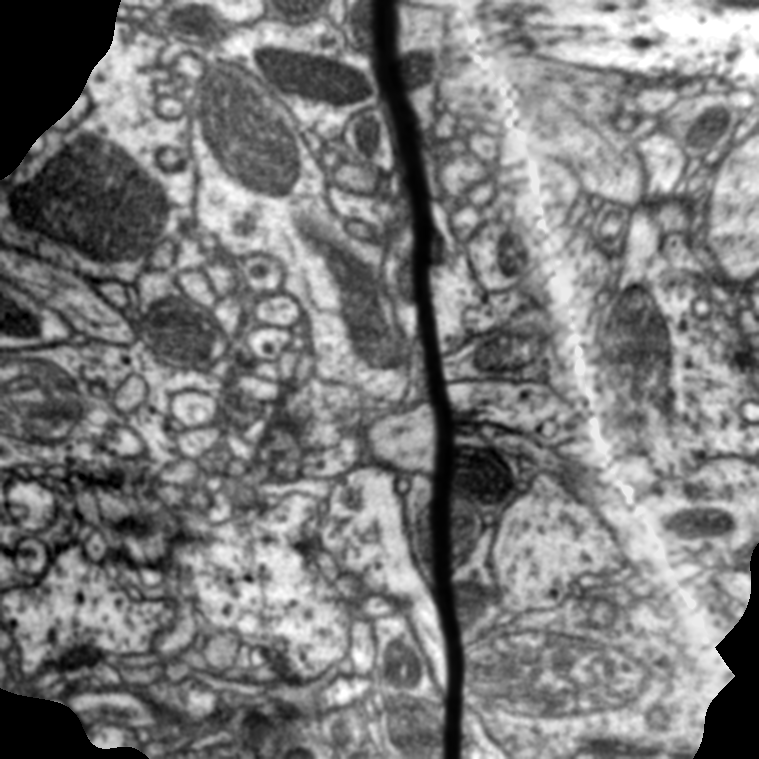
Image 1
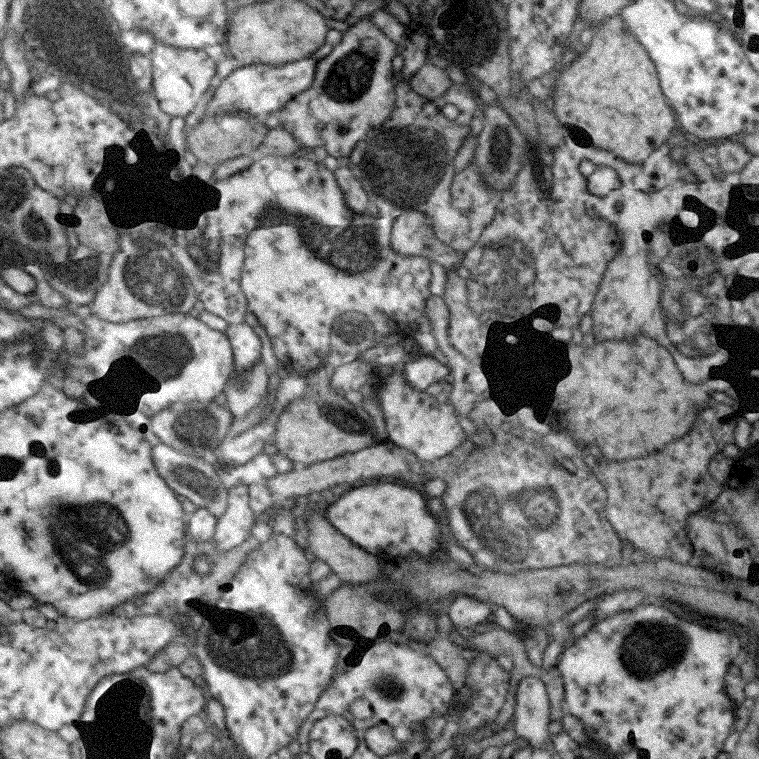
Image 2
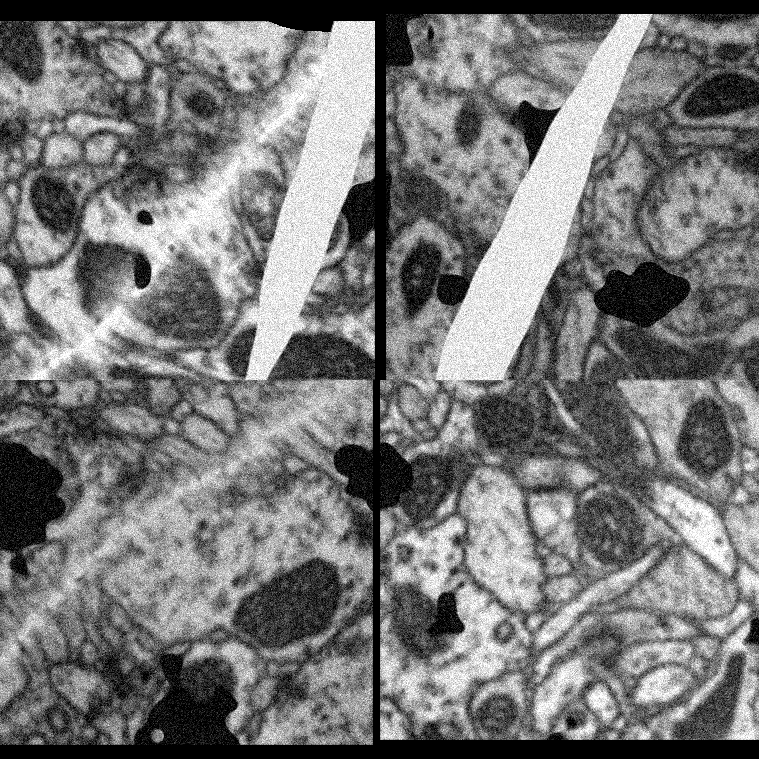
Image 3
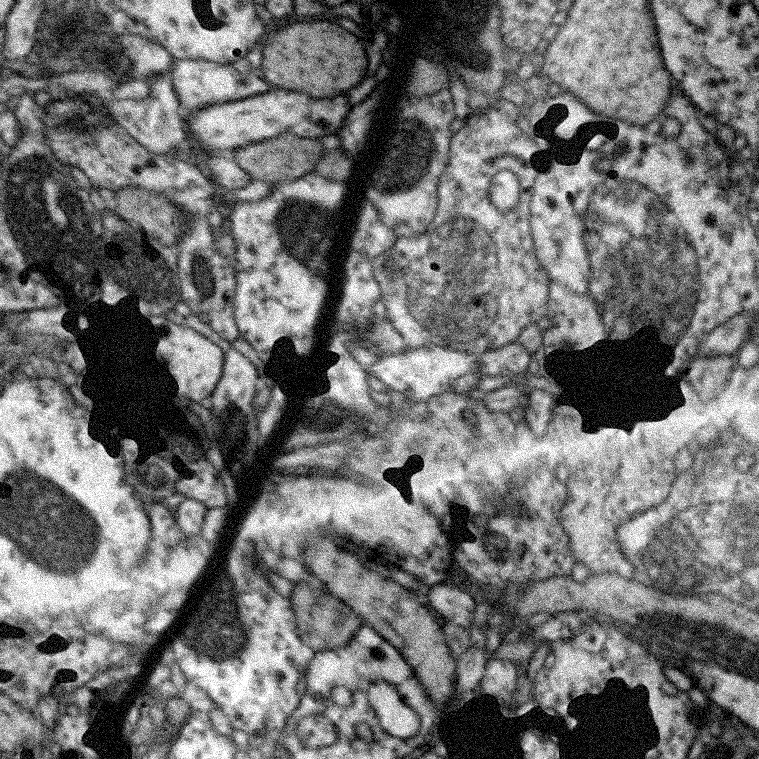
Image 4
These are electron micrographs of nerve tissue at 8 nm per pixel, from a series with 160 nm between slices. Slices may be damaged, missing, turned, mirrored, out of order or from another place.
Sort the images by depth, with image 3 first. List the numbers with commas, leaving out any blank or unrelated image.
3, 1, 4, 2

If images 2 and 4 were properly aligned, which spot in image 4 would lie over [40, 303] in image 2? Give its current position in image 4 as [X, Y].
[28, 295]

